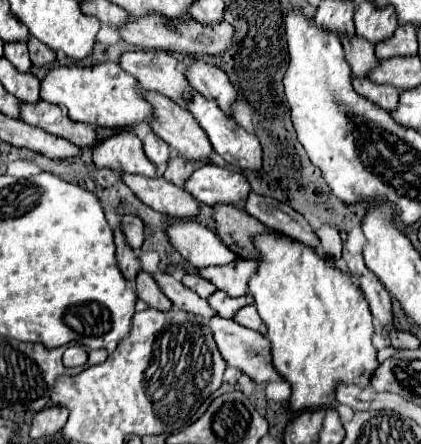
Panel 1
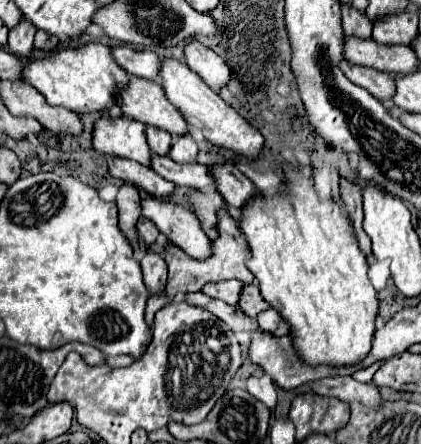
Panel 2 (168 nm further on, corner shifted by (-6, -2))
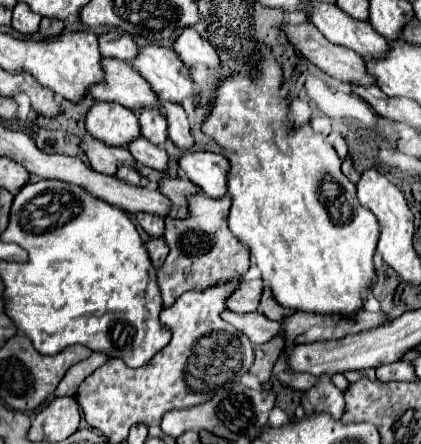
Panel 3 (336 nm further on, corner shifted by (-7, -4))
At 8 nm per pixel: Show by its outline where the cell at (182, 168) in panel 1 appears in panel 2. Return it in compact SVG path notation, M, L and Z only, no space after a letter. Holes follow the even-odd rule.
M191 133L185 135L173 135L169 157L177 163L195 163L197 161L197 143L191 137Z

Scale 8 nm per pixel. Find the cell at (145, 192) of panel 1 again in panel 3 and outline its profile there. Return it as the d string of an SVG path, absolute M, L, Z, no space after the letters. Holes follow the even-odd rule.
M96 139L90 141L90 143L82 141L82 149L86 151L92 169L96 169L98 173L116 175L116 171L120 167L134 167L136 169L136 161L128 153L128 149L110 147L110 145L106 145L102 141L96 141Z

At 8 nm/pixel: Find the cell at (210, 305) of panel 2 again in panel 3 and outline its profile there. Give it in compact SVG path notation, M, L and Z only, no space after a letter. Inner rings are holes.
M226 311L220 317L226 323L234 325L238 331L242 331L254 345L270 341L282 329L280 321L270 321L258 311L254 311L254 313L232 313L232 311Z

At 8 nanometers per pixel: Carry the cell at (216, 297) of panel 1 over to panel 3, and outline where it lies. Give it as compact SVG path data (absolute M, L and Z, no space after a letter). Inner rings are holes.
M264 285L264 293L262 293L262 299L260 299L258 311L262 311L268 319L276 319L276 321L280 321L284 315L292 313L290 309L282 307L282 305L276 305L276 301L274 301L274 297L272 297L272 293L270 293L270 287L268 287L268 285Z

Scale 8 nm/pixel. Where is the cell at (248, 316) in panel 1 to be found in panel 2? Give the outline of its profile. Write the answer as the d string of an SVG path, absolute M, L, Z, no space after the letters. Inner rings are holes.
M267 309L267 311L259 313L257 319L259 319L259 327L261 327L263 331L271 333L271 335L277 335L277 337L279 337L279 335L287 335L287 333L289 333L287 321L285 321L275 309Z

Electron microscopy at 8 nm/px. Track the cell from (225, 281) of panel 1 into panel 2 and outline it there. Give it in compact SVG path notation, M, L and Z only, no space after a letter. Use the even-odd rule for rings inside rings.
M223 209L223 211L219 211L217 219L219 219L219 229L217 229L219 237L211 243L211 255L207 259L201 259L201 261L191 259L183 249L179 249L171 241L167 241L167 245L165 245L165 261L167 261L167 267L169 267L169 279L167 279L167 285L165 285L165 293L151 295L149 301L147 301L147 317L145 319L147 319L149 325L153 323L153 315L161 307L171 303L177 293L197 293L197 291L203 289L205 283L217 283L217 281L227 281L227 279L239 279L243 283L253 281L253 273L245 265L245 259L249 255L249 247L247 247L245 239L241 237L241 231L237 229L235 217L227 209Z

